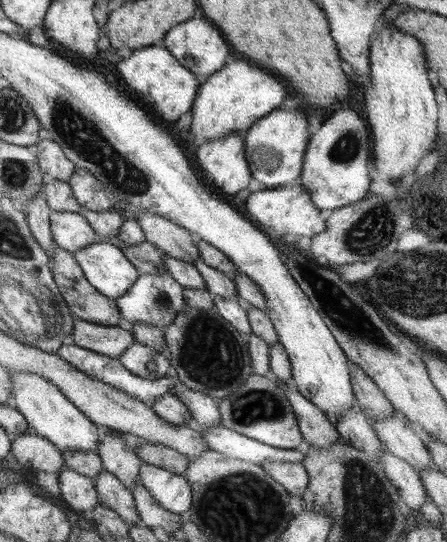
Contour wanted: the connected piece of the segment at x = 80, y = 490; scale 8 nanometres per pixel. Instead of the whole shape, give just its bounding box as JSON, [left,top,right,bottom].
[58,467,99,510]

